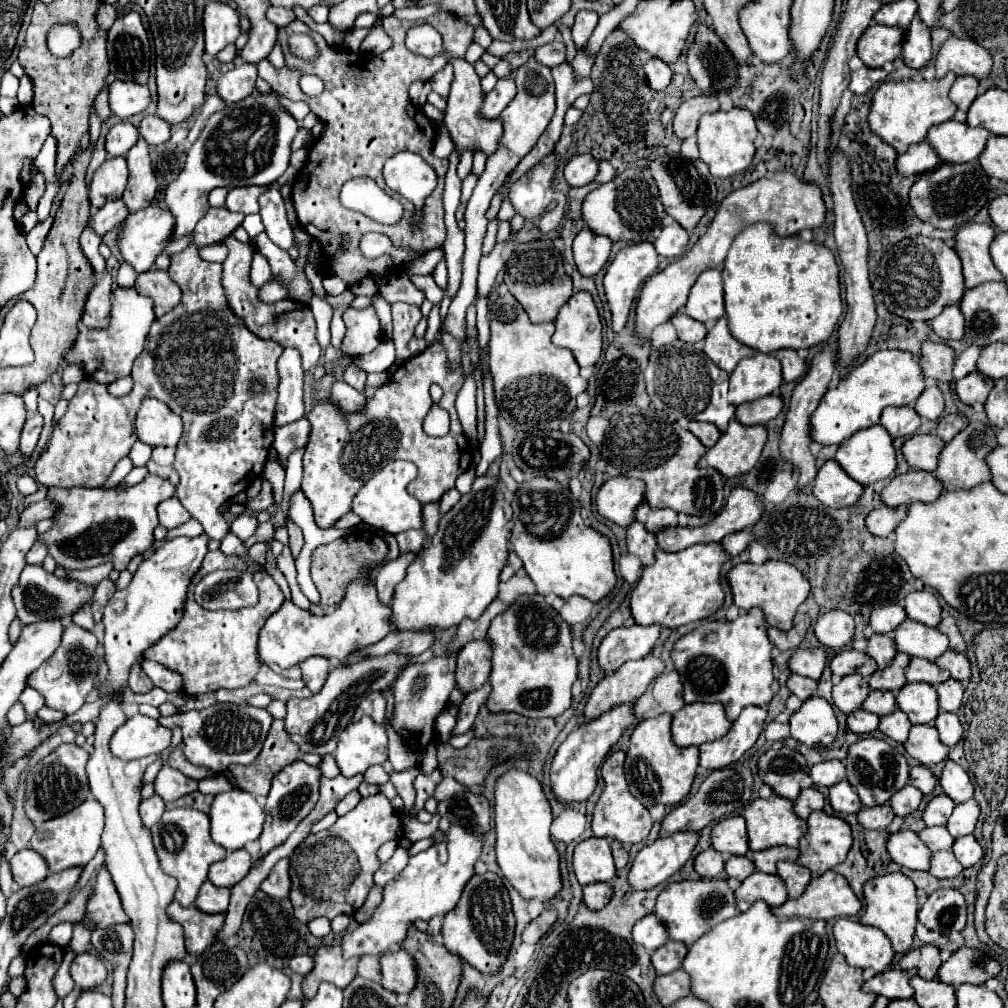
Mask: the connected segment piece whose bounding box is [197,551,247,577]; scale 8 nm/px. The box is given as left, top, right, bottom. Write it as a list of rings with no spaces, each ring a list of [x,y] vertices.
[[[209,551],[205,555],[205,559],[203,559],[203,565],[201,565],[197,575],[203,577],[203,575],[207,575],[211,571],[217,571],[217,569],[239,569],[239,571],[245,571],[247,565],[241,559],[237,559],[235,555],[225,555],[221,551]]]

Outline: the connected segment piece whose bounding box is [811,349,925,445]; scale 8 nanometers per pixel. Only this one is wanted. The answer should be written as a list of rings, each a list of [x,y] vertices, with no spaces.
[[[877,351],[851,369],[837,387],[831,387],[811,415],[811,439],[819,445],[841,445],[853,431],[879,423],[879,415],[889,405],[915,405],[923,393],[923,373],[909,351]]]

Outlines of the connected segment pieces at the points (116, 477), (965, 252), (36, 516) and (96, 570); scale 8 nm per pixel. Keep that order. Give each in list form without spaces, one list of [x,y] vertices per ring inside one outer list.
[[[125,457],[117,463],[112,474],[109,476],[107,481],[102,485],[102,487],[113,487],[115,483],[119,483],[123,477],[126,477],[128,473],[133,469],[132,461],[129,457]]]
[[[967,223],[955,233],[955,253],[963,261],[963,277],[965,287],[973,289],[987,281],[1001,281],[1003,275],[995,269],[989,245],[995,237],[995,229],[991,225]]]
[[[47,499],[29,505],[29,507],[21,513],[21,517],[19,517],[19,527],[27,529],[27,527],[37,525],[41,519],[49,519],[49,517],[53,517],[53,511],[55,511],[53,505],[55,505],[55,503],[53,503],[53,501],[49,503]]]
[[[103,563],[103,565],[91,567],[91,569],[83,569],[83,571],[71,571],[69,577],[77,579],[81,583],[89,583],[91,587],[95,587],[99,581],[103,581],[111,573],[111,569],[113,569],[111,563]]]

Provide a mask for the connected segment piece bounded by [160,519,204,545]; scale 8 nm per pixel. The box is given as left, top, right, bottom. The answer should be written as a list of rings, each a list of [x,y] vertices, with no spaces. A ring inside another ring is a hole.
[[[190,519],[183,525],[169,530],[164,541],[160,542],[160,545],[168,540],[171,540],[179,536],[195,537],[204,532],[202,525],[195,519]]]

